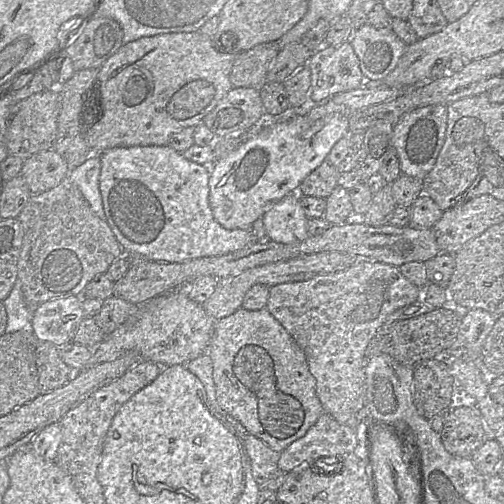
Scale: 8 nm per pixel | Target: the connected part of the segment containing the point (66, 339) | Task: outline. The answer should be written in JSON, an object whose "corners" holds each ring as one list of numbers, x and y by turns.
{"corners":[[81,297,54,299,35,308,30,330,37,340,50,342,59,347,72,342,84,318]]}

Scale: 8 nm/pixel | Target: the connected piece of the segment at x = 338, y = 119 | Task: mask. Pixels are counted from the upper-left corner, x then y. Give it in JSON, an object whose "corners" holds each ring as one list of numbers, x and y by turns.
{"corners":[[336,112,325,117,312,118,307,114,275,121,263,128,226,157,216,160,210,168,209,204,214,219,225,229,251,229,253,223,276,202,290,193,297,193,301,182,327,160,334,144,349,136,349,114]]}

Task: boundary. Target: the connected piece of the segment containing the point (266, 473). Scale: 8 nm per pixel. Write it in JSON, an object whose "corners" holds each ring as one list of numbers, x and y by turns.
{"corners":[[249,433,243,435,243,442,250,459,252,476,262,488,264,483,279,470,280,453]]}

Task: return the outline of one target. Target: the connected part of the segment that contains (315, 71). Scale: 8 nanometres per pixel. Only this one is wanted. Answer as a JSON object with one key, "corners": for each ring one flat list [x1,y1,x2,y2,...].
{"corners":[[350,41,338,46,324,44,313,51,306,65,311,71,311,104,323,103,335,94,359,88,365,82]]}

